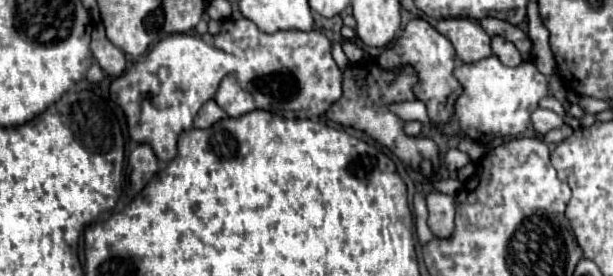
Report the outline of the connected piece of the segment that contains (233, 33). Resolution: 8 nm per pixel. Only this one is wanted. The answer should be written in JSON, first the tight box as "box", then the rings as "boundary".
{"box":[213,17,341,117],"boundary":[[[241,17],[241,19],[225,19],[221,23],[221,31],[213,37],[213,45],[225,53],[235,55],[243,67],[237,73],[227,75],[215,95],[217,105],[229,115],[229,117],[239,117],[245,115],[253,109],[265,109],[277,115],[289,115],[291,111],[295,113],[293,117],[319,117],[323,115],[329,105],[333,105],[341,97],[341,69],[337,67],[335,59],[331,57],[331,47],[329,39],[319,31],[275,31],[271,35],[261,33],[253,21]]]}

